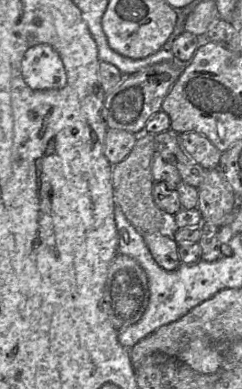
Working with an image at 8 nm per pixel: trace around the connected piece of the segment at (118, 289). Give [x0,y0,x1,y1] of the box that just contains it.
[102,252,149,332]

